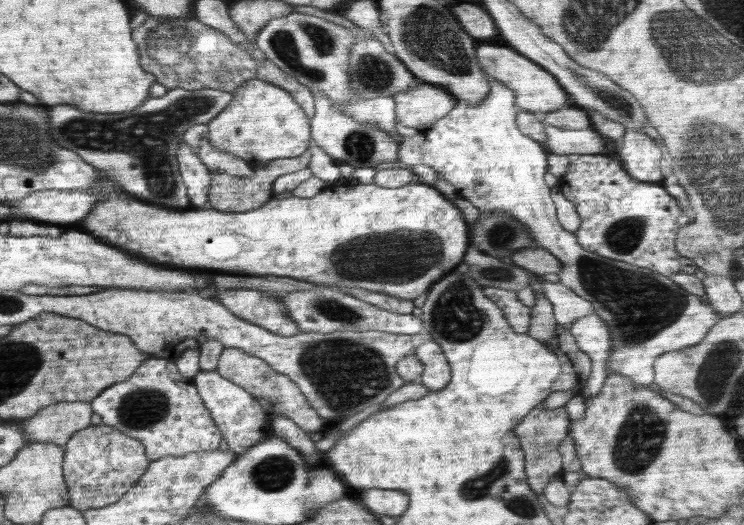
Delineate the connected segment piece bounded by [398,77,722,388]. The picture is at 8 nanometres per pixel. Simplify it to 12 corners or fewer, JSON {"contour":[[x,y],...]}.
{"contour":[[515,93],[398,139],[458,196],[519,220],[607,324],[607,376],[654,388],[660,353],[722,316],[561,227]]}

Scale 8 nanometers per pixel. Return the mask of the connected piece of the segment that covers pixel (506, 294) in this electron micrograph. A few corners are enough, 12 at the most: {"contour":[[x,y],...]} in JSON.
{"contour":[[492,286],[482,294],[500,307],[514,332],[527,334],[531,308],[516,291]]}

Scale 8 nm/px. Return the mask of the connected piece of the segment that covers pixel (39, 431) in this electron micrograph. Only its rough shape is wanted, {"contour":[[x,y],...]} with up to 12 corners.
{"contour":[[91,401],[59,402],[15,419],[29,442],[63,447],[90,426]]}

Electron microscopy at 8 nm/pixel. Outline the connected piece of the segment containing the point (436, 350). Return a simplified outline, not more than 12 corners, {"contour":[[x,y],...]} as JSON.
{"contour":[[428,341],[414,350],[424,364],[418,381],[439,391],[451,379],[441,346]]}

